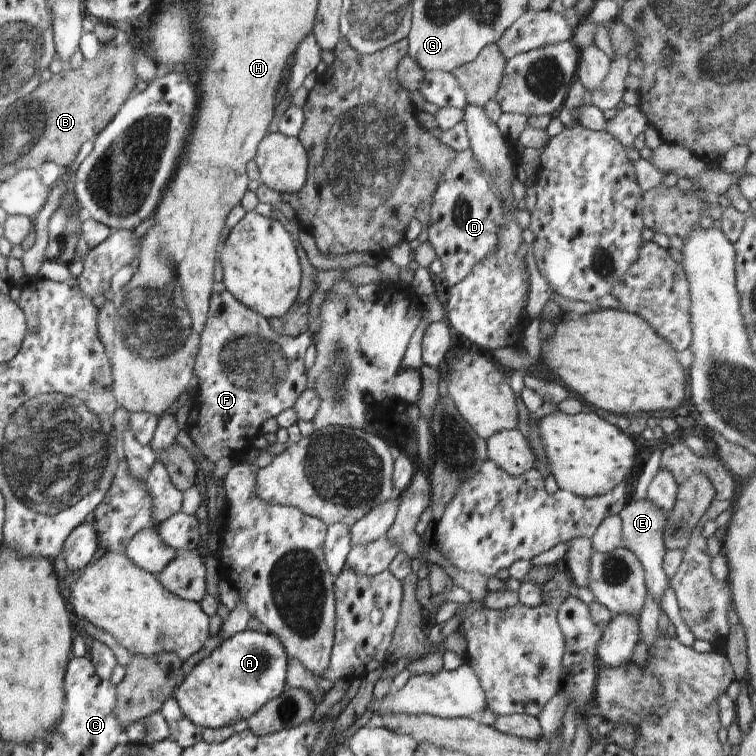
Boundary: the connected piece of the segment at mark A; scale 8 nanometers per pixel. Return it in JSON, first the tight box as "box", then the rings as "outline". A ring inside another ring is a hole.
{"box":[176,630,288,729],"outline":[[[243,630],[229,639],[223,640],[208,657],[196,664],[182,679],[176,690],[177,705],[186,718],[200,729],[224,728],[238,721],[247,721],[270,699],[279,697],[287,685],[288,656],[282,641],[272,633]]]}

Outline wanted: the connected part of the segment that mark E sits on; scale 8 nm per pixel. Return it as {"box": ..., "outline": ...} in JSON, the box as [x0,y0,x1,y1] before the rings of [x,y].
{"box":[619,497,669,603],"outline":[[[648,497],[642,500],[632,500],[619,512],[622,521],[622,540],[620,547],[627,548],[638,558],[645,576],[645,587],[647,594],[654,597],[657,603],[669,586],[669,580],[662,569],[662,558],[667,548],[664,544],[664,531],[667,523],[667,515],[660,510]]]}

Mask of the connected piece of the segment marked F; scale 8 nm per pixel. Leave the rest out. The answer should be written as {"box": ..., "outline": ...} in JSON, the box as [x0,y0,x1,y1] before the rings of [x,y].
{"box":[185,283,314,462],"outline":[[[224,283],[214,284],[207,319],[195,356],[193,372],[198,377],[199,385],[185,429],[204,456],[212,462],[218,462],[220,458],[240,461],[246,452],[253,448],[253,441],[262,434],[262,423],[268,418],[278,416],[282,411],[293,408],[296,399],[306,389],[307,370],[304,368],[304,354],[312,343],[314,344],[314,335],[310,332],[304,331],[295,337],[278,334],[267,318],[238,302],[226,290]]]}

